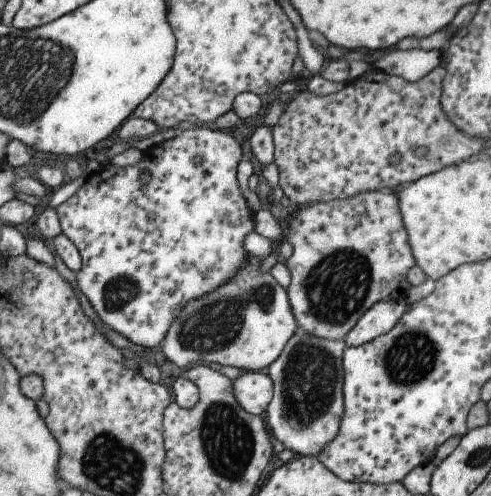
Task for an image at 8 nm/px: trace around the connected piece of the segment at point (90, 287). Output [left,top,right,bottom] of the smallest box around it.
[56,126,258,352]

